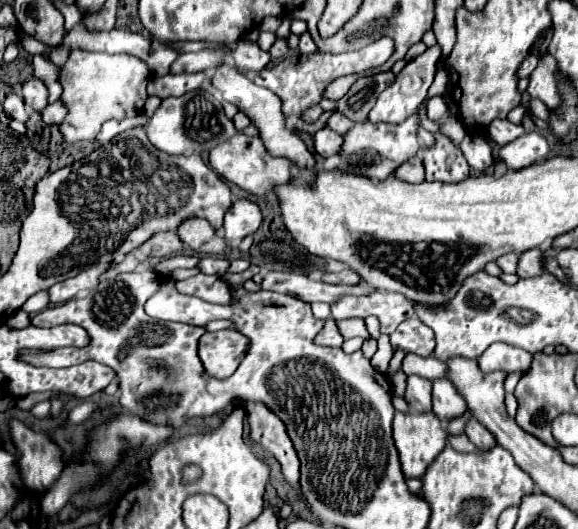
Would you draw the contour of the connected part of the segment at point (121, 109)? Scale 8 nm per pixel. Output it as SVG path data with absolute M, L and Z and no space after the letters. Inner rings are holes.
M72 51L68 61L60 67L60 81L64 87L62 101L68 105L68 115L60 131L68 143L96 139L100 127L108 119L124 119L142 111L148 99L146 87L152 77L148 65L128 53L88 53Z

